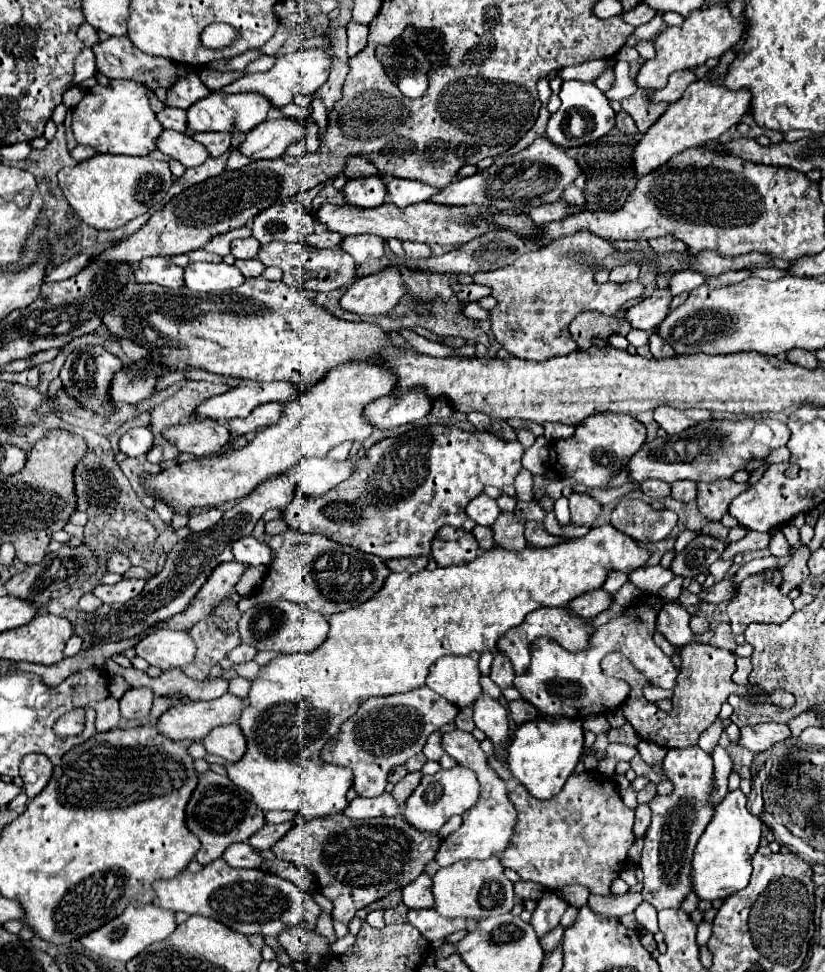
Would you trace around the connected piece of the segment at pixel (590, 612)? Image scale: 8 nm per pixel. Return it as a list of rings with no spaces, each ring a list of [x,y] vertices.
[[[600,588],[600,590],[592,590],[592,592],[584,594],[584,596],[578,596],[578,598],[572,600],[572,604],[568,604],[568,606],[570,606],[570,610],[572,610],[574,614],[592,620],[592,618],[596,618],[600,612],[604,612],[606,608],[610,608],[610,604],[612,604],[612,596]]]

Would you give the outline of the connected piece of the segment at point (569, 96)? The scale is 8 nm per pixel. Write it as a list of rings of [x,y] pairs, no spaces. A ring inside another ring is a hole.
[[[578,80],[562,82],[560,100],[562,100],[562,106],[556,114],[550,116],[548,128],[546,128],[546,134],[554,144],[562,148],[582,146],[598,140],[600,136],[608,134],[614,128],[614,110],[610,108],[608,98],[592,82],[578,82]],[[574,126],[578,126],[578,130],[574,130]]]

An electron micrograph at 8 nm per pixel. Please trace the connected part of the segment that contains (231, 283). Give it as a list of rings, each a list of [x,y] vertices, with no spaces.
[[[196,262],[186,268],[184,280],[186,286],[196,292],[224,292],[238,288],[240,284],[244,284],[246,278],[234,266],[228,266],[224,262],[220,264]]]

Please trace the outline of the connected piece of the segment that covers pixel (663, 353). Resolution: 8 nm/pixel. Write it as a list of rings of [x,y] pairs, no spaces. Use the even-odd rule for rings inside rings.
[[[650,334],[650,352],[652,352],[652,356],[654,356],[656,360],[676,356],[676,354],[672,352],[672,346],[670,346],[670,344],[664,344],[664,342],[660,340],[660,336],[656,336],[656,334]]]

